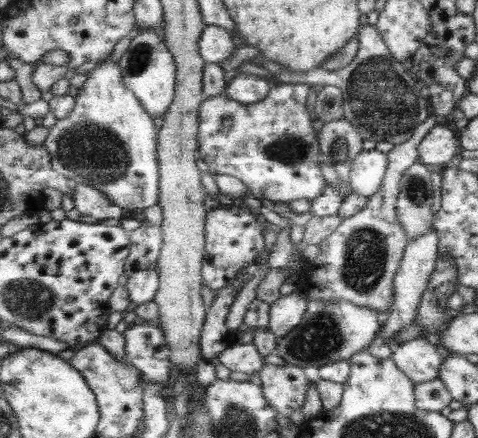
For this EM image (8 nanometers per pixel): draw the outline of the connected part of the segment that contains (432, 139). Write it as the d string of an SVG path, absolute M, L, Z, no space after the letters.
M436 125L420 146L421 162L443 169L458 156L458 138L445 125Z

